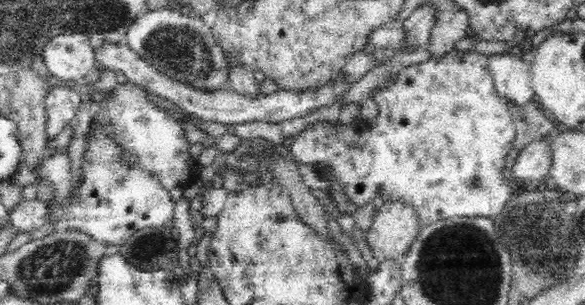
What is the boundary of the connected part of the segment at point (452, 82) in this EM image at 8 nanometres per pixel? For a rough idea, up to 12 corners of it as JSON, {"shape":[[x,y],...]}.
{"shape":[[453,49],[291,159],[418,228],[493,218],[517,126],[488,56]]}

